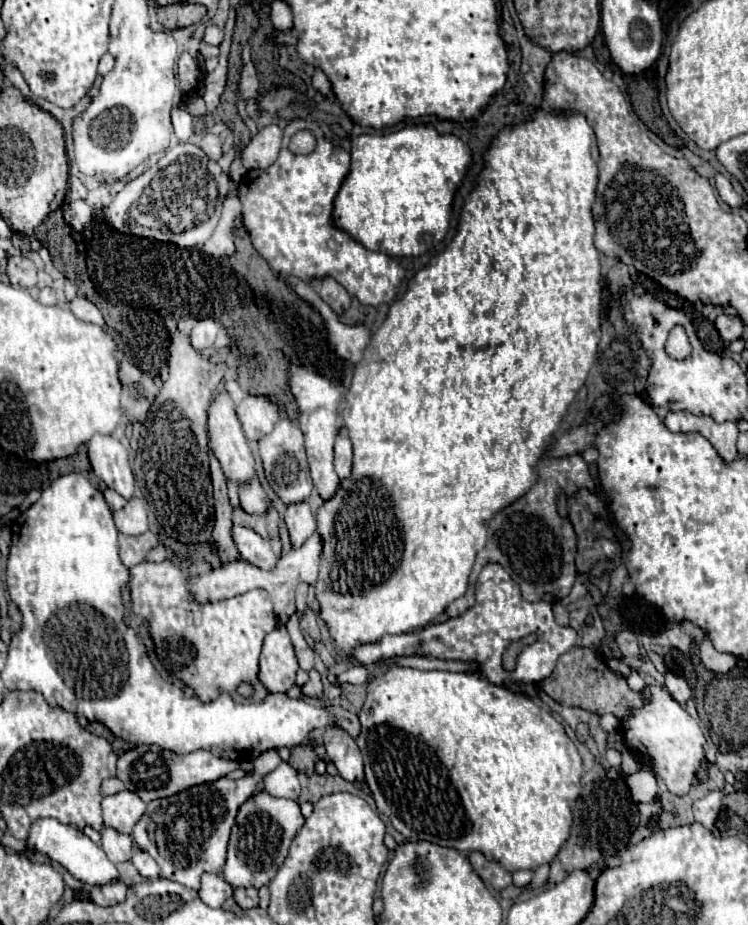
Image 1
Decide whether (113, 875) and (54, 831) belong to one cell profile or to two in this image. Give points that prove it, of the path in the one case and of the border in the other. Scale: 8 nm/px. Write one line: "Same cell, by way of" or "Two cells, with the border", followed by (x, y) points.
Same cell, by way of (82, 862)

